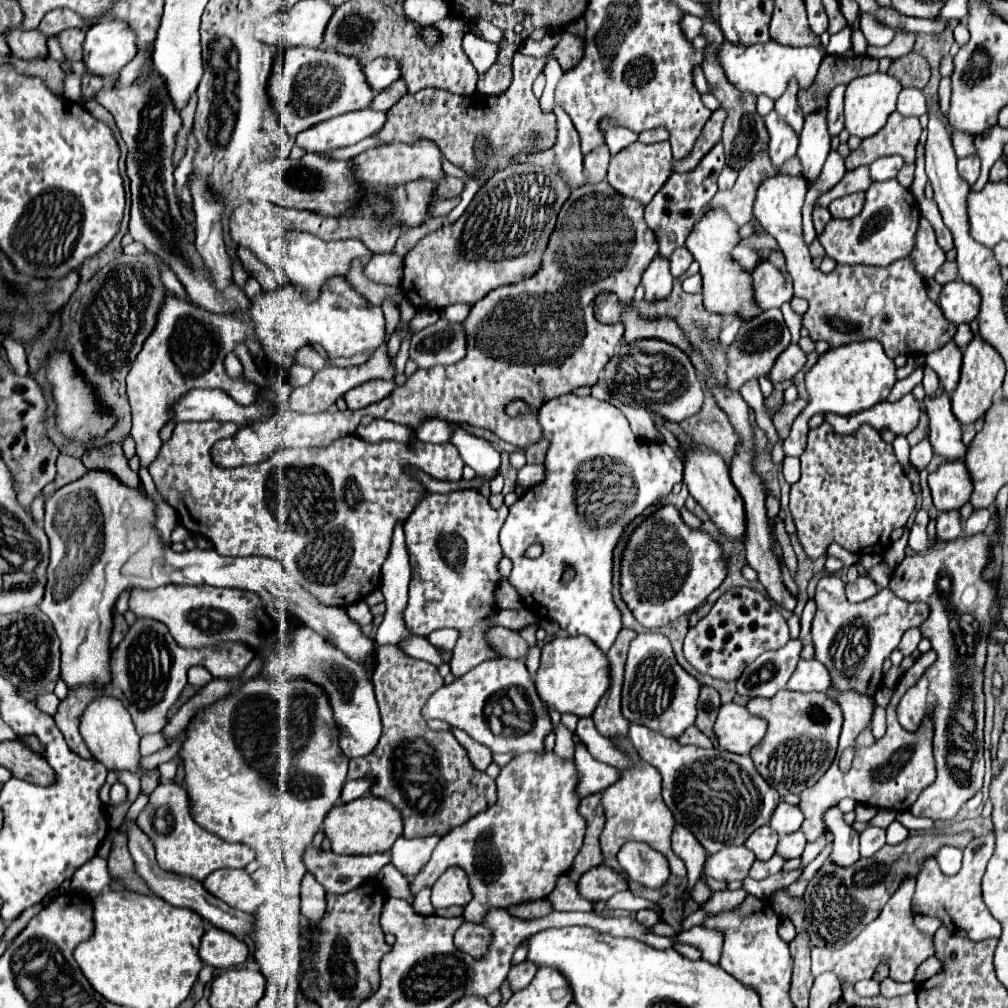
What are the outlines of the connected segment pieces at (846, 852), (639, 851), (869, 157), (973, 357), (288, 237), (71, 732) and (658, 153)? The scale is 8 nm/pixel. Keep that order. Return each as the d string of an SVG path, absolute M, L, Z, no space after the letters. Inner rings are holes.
M837 806L828 810L824 821L835 835L829 859L839 867L851 867L855 861L859 861L859 833L844 822L843 813Z
M641 841L625 843L617 853L617 861L625 875L637 875L637 881L651 889L659 889L669 877L667 859Z
M891 113L887 125L861 141L861 145L851 151L845 159L845 171L851 171L859 165L871 165L879 157L901 155L905 163L915 163L915 147L921 135L921 125L917 117L903 117L901 113Z
M975 335L963 353L961 379L959 379L957 389L951 395L953 415L957 417L957 421L961 425L971 425L987 413L987 409L993 403L993 395L1003 385L1003 377L1005 377L1005 363L1003 363L999 351L993 345L989 345L985 339L981 339L979 335Z
M287 231L283 235L283 257L281 257L281 265L285 275L289 277L289 281L299 283L307 289L307 297L317 297L319 287L335 275L347 275L349 265L355 257L359 257L363 261L363 265L367 265L367 259L371 259L371 251L355 239L345 239L345 241L323 241L311 233L303 233L303 231Z
M81 687L81 689L69 689L69 697L65 701L61 701L59 711L55 715L57 727L61 729L61 733L65 735L65 741L69 745L71 751L75 751L79 757L93 757L91 751L85 747L85 741L79 733L79 719L83 715L83 709L87 707L89 701L93 701L97 695L95 689L91 687Z
M635 141L627 149L623 149L617 155L611 157L607 181L619 193L623 193L627 197L635 197L637 201L643 201L647 205L653 199L653 195L665 185L665 181L669 179L669 175L673 173L671 171L671 161L673 161L671 159L671 147L669 147L667 141L663 141L663 143L651 143L651 145Z

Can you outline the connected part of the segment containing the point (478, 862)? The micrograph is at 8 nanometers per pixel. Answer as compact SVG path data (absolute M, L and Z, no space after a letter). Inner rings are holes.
M553 751L521 753L513 757L497 777L499 799L493 809L473 815L469 821L441 837L431 855L431 861L411 883L411 893L417 895L423 887L435 883L447 867L461 867L467 873L473 891L473 899L462 913L463 919L469 923L483 923L489 909L509 909L511 905L545 899L555 889L557 879L571 869L573 859L583 845L587 821L577 811L581 801L577 797L577 781L579 773L575 761L563 761Z

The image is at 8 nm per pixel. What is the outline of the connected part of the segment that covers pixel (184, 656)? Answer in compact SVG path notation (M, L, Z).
M137 619L131 625L127 637L119 643L119 647L111 653L111 671L113 681L103 689L103 695L111 695L119 699L125 709L129 711L135 731L139 737L147 733L163 731L167 725L169 709L179 701L185 683L187 683L187 669L193 665L205 665L213 671L213 677L221 677L227 681L239 679L241 673L253 659L253 651L241 643L221 645L221 649L183 649L171 637L167 627L155 619Z

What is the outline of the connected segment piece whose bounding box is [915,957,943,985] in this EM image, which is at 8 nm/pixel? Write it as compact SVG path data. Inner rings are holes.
M929 957L921 967L919 967L919 975L915 975L915 985L921 985L923 981L927 981L929 977L937 975L943 971L943 963L937 957Z

